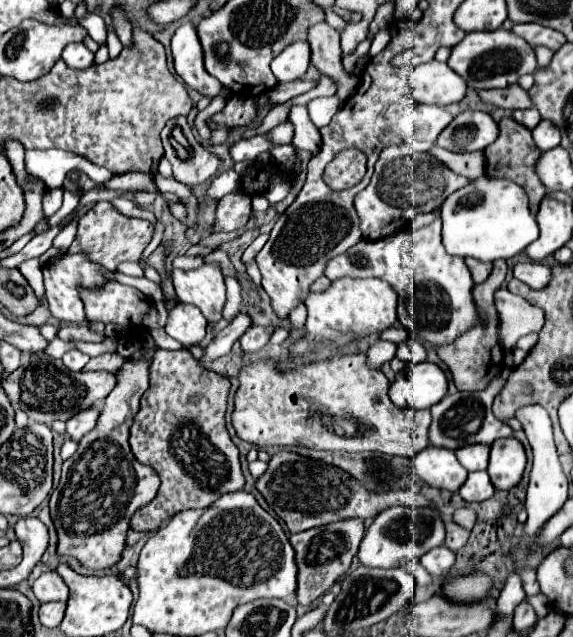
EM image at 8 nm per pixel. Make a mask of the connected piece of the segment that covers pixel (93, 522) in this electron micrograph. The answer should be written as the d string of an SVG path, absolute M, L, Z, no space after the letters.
M128 360L118 374L116 388L102 404L94 430L80 440L76 454L64 462L60 486L50 496L50 514L58 530L58 554L74 556L88 568L108 568L120 560L130 516L146 506L160 486L158 474L150 466L142 466L128 444L130 426L146 388L148 364Z

